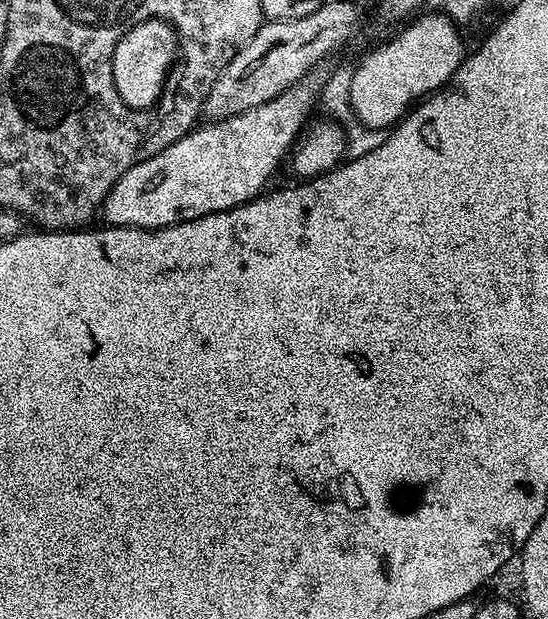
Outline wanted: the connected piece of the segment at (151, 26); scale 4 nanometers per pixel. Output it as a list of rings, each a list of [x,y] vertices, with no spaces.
[[[150,19],[130,31],[119,40],[112,55],[112,73],[115,88],[124,104],[136,111],[155,107],[164,91],[164,84],[178,54],[178,37],[171,24],[164,20]]]

